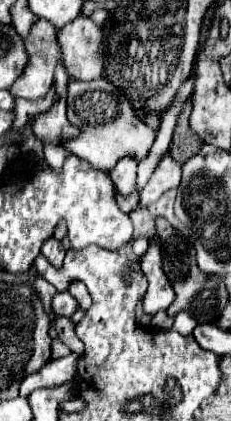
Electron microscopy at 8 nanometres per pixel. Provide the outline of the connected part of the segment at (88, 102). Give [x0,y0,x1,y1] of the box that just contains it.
[64,79,156,171]

